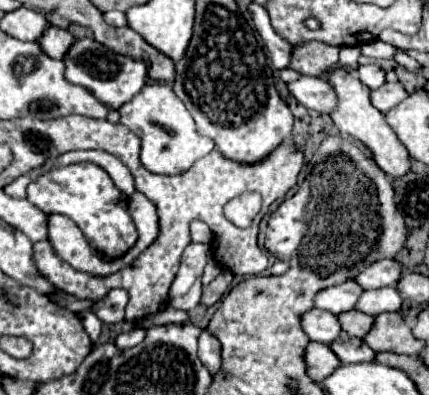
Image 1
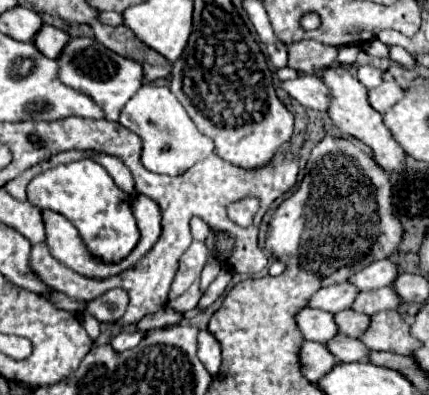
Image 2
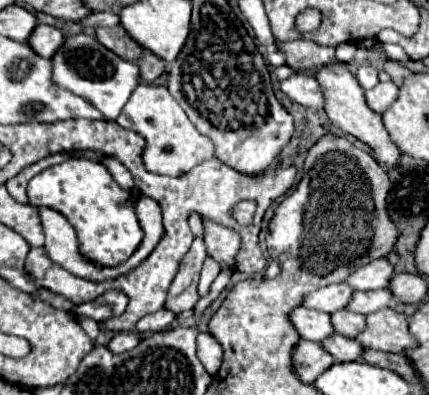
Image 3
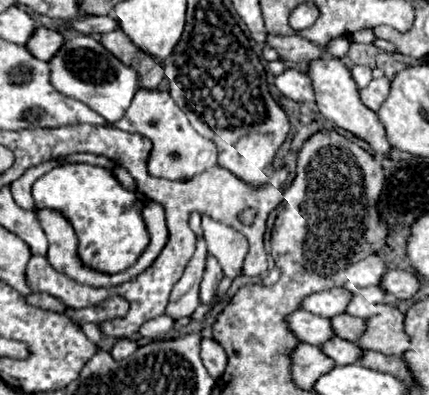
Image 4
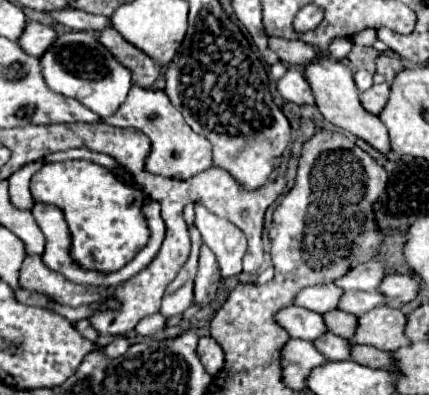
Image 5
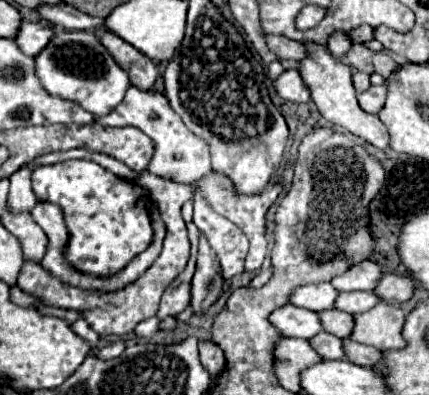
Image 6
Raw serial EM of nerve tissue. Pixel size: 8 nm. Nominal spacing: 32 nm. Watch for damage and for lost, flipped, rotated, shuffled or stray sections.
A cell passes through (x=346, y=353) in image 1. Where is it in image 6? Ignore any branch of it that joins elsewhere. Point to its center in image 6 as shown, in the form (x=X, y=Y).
(x=330, y=348)

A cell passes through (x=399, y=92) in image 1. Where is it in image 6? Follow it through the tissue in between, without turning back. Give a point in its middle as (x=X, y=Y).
(x=373, y=101)

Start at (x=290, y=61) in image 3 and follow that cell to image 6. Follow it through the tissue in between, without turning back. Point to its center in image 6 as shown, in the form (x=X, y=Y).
(x=286, y=50)

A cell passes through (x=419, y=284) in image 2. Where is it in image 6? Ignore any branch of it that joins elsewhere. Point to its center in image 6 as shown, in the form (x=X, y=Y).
(x=398, y=289)

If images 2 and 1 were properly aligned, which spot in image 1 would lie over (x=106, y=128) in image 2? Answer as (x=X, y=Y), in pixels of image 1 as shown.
(x=106, y=128)

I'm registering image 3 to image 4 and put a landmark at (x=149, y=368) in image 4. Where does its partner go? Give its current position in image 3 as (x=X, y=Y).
(x=145, y=364)

